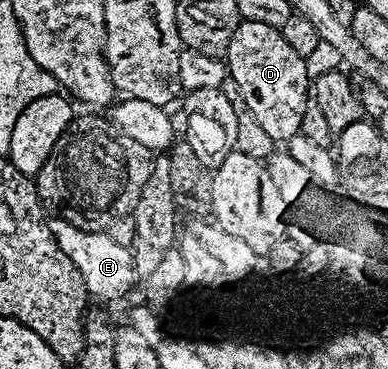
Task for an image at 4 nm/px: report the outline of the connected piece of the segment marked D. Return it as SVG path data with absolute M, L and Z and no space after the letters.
M243 20L235 28L235 36L231 36L228 77L239 84L247 108L255 112L255 120L263 124L267 136L274 140L288 140L301 133L305 101L311 94L311 74L305 71L305 66L306 59L298 56L276 26Z

